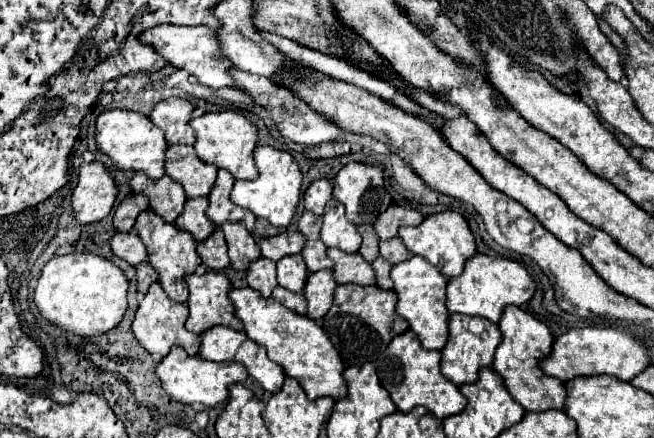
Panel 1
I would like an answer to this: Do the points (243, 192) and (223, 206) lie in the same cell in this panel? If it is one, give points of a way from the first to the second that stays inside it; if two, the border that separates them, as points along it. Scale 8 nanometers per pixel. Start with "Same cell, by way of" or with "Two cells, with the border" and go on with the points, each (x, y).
Two cells, with the border (235, 181), (231, 193), (232, 202), (250, 210), (257, 218)

